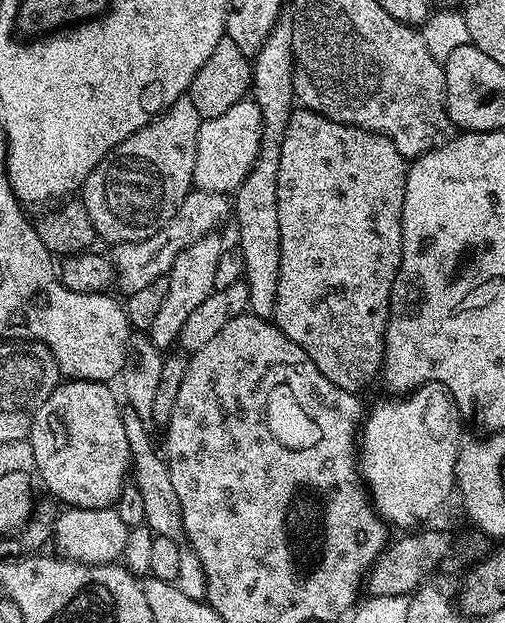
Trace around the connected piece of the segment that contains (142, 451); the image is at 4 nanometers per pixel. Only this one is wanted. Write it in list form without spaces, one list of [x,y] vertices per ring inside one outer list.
[[[126,405],[121,411],[123,420],[123,432],[126,433],[128,452],[130,457],[130,471],[132,483],[142,493],[143,510],[146,526],[155,536],[166,536],[180,547],[178,575],[174,582],[181,592],[192,599],[203,600],[206,592],[206,573],[203,572],[203,564],[199,556],[189,548],[183,528],[182,508],[179,506],[179,498],[172,487],[170,470],[166,466],[164,457],[153,448],[149,436],[147,424],[139,419],[139,414],[133,408]]]

